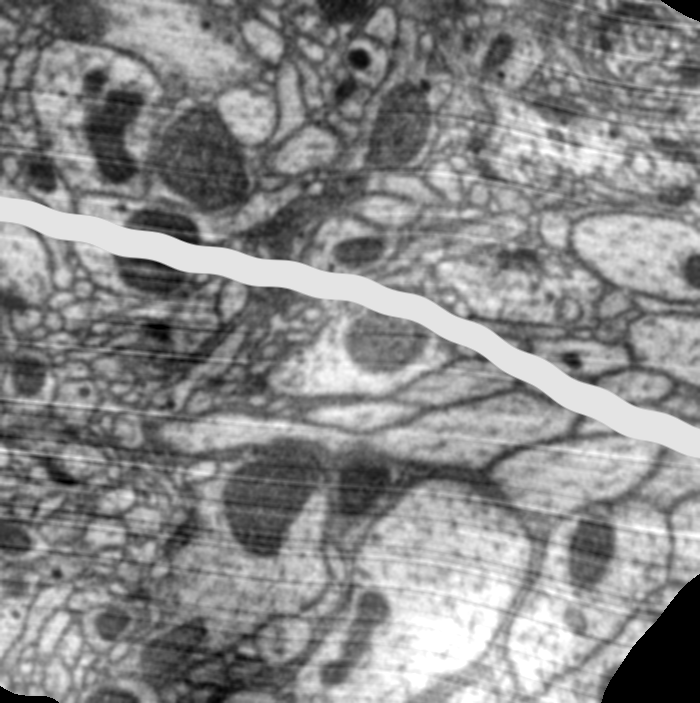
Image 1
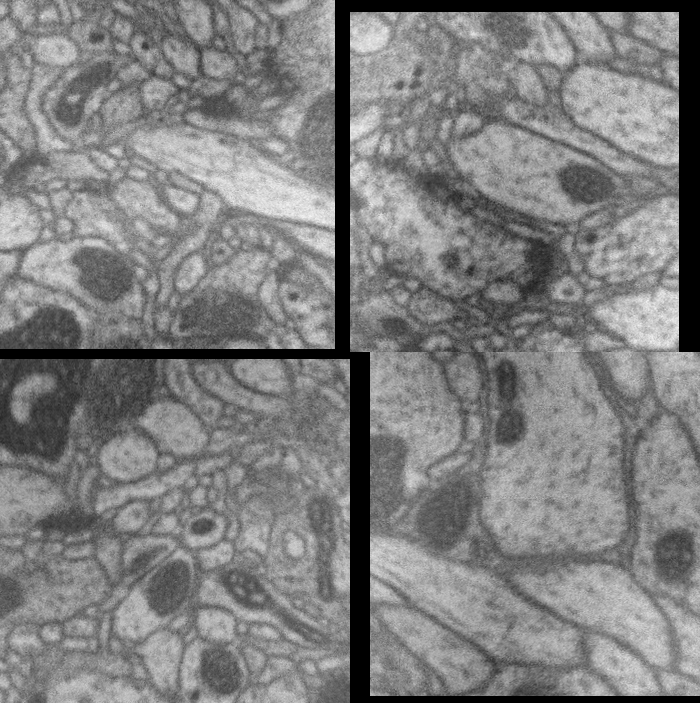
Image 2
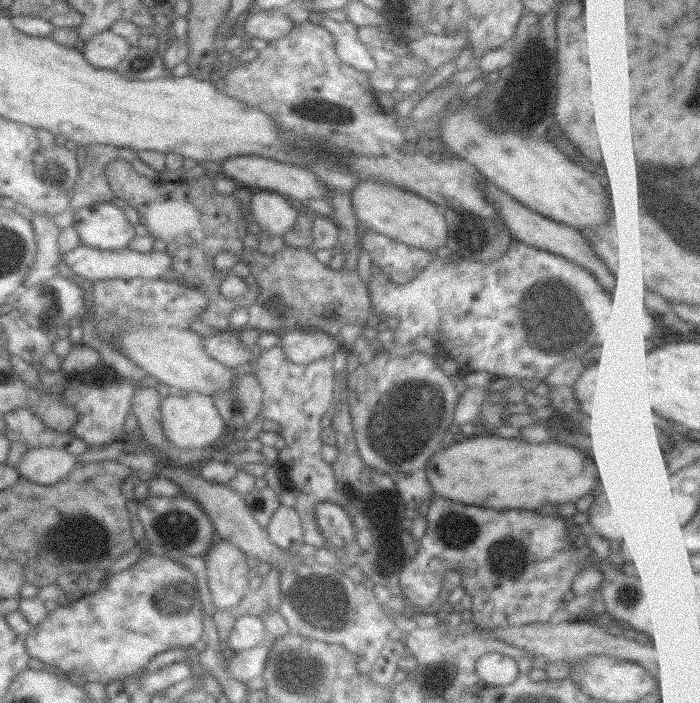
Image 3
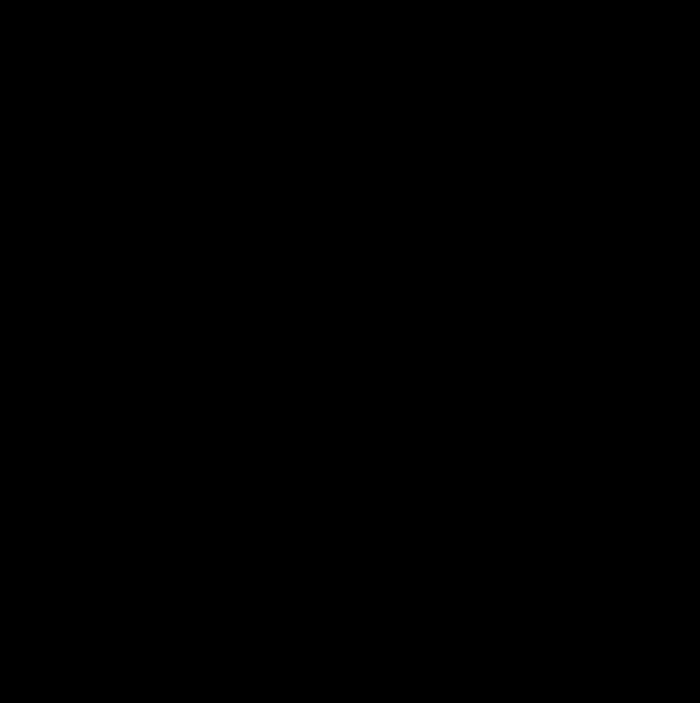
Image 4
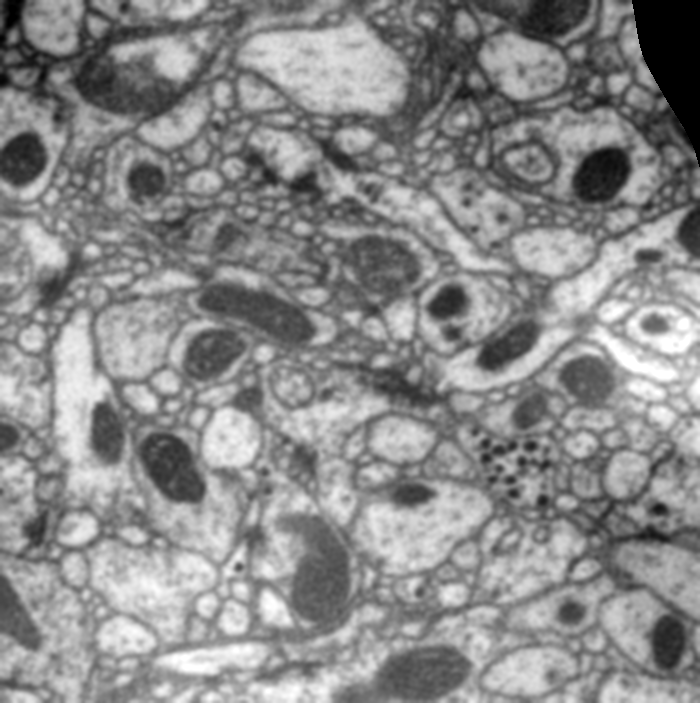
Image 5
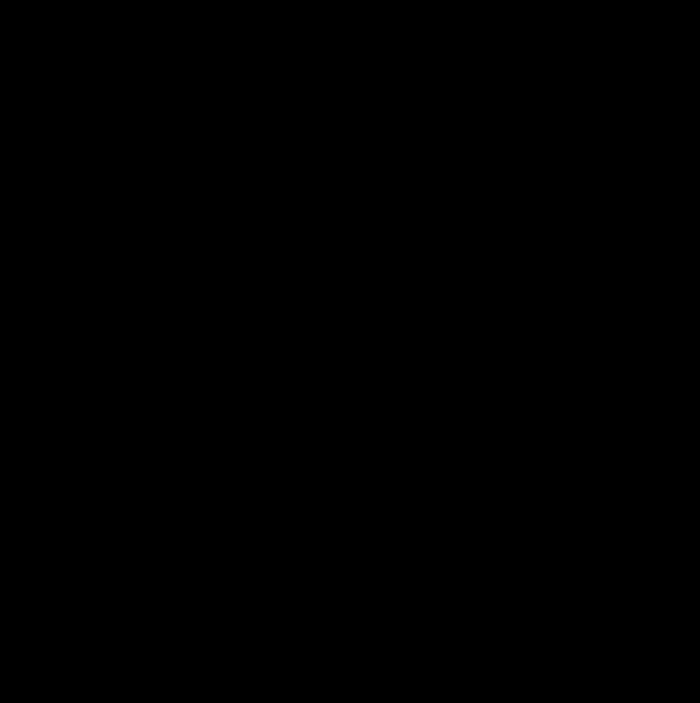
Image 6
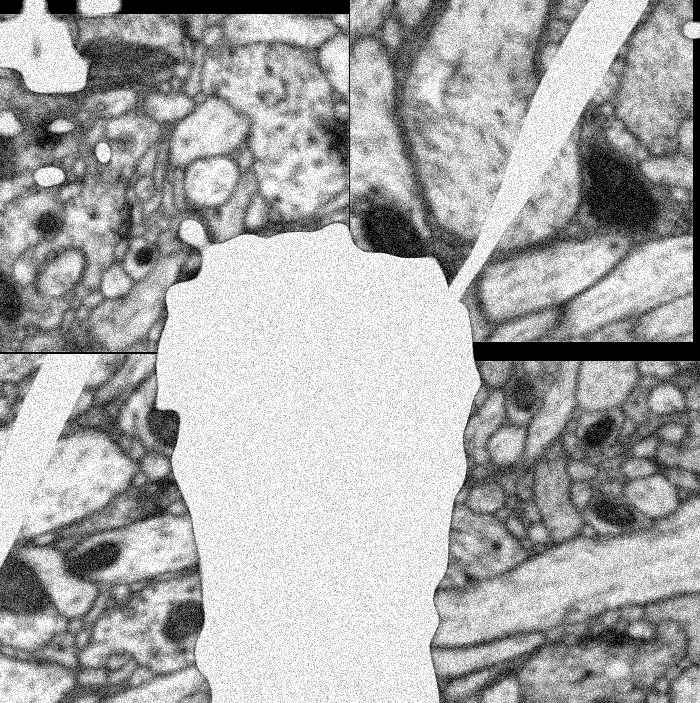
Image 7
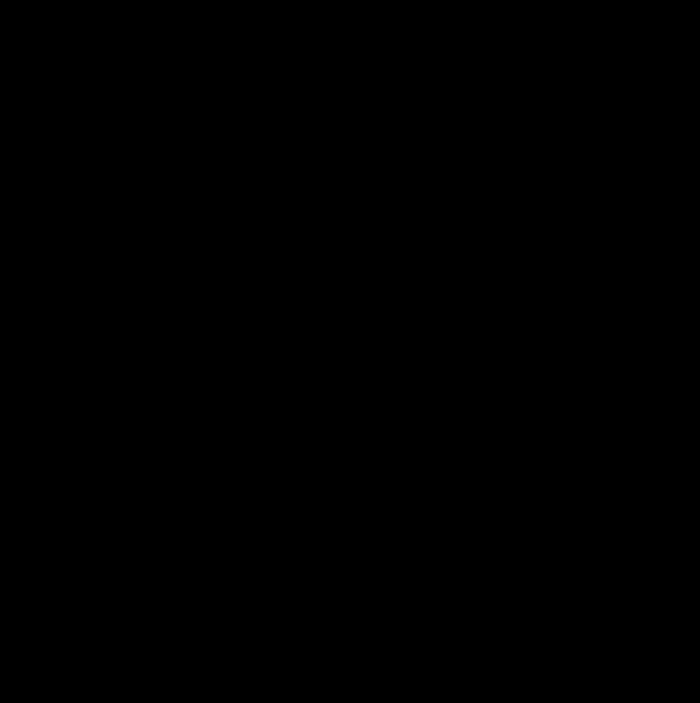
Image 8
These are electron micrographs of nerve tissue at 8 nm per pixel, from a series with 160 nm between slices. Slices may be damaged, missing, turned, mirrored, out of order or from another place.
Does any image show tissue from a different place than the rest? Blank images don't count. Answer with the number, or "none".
5

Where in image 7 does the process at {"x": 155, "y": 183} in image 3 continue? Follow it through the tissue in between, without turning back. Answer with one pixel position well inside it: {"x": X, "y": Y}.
{"x": 590, "y": 683}

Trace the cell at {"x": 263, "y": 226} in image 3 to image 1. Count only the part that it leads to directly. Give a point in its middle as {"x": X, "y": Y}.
{"x": 233, "y": 299}

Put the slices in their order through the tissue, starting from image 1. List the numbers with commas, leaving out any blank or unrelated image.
1, 2, 7, 3

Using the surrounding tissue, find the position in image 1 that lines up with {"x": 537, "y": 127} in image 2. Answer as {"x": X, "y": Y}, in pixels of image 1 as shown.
{"x": 615, "y": 287}

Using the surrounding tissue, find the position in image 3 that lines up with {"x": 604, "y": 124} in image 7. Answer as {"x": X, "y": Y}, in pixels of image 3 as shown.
{"x": 534, "y": 41}

